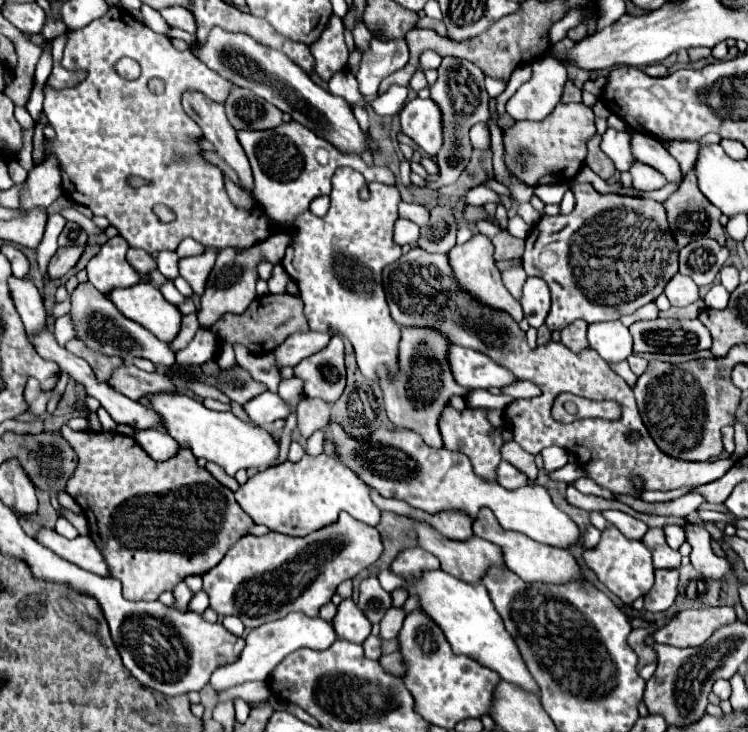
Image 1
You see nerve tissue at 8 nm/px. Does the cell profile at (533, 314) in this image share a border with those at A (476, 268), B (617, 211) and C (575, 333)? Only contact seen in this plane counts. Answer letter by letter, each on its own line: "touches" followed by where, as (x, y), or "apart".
A: touches (521, 307)
B: touches (548, 290)
C: apart

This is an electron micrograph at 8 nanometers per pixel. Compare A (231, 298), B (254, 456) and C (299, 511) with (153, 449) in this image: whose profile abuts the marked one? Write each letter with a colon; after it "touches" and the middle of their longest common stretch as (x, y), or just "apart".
A: apart
B: touches (173, 438)
C: apart

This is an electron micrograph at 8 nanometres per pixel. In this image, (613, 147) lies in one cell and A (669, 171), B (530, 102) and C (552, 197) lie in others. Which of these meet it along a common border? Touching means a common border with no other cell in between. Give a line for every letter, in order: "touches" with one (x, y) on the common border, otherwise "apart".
A: touches (631, 146)
B: apart
C: apart

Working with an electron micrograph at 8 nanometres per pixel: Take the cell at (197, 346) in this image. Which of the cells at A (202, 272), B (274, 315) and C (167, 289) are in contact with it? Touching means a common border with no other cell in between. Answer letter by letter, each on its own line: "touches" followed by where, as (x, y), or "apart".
A: apart
B: touches (216, 335)
C: apart

